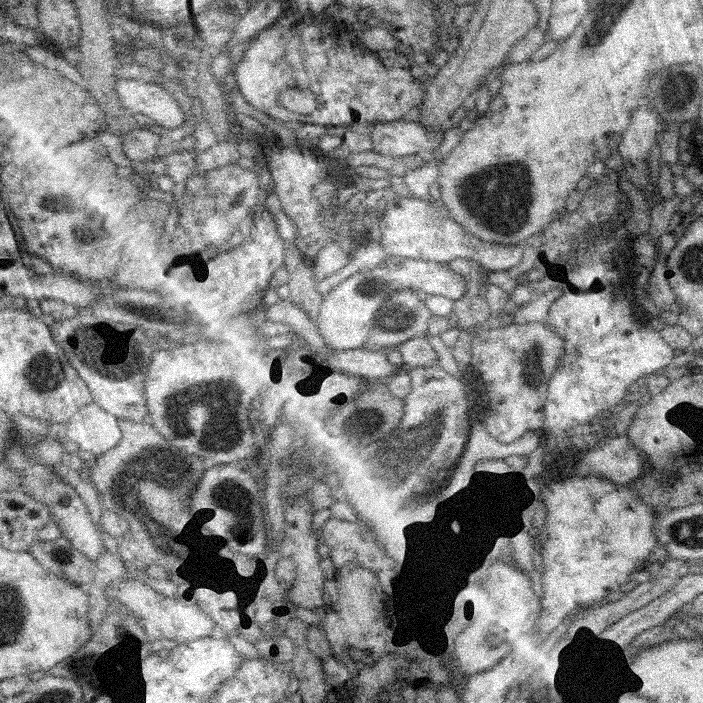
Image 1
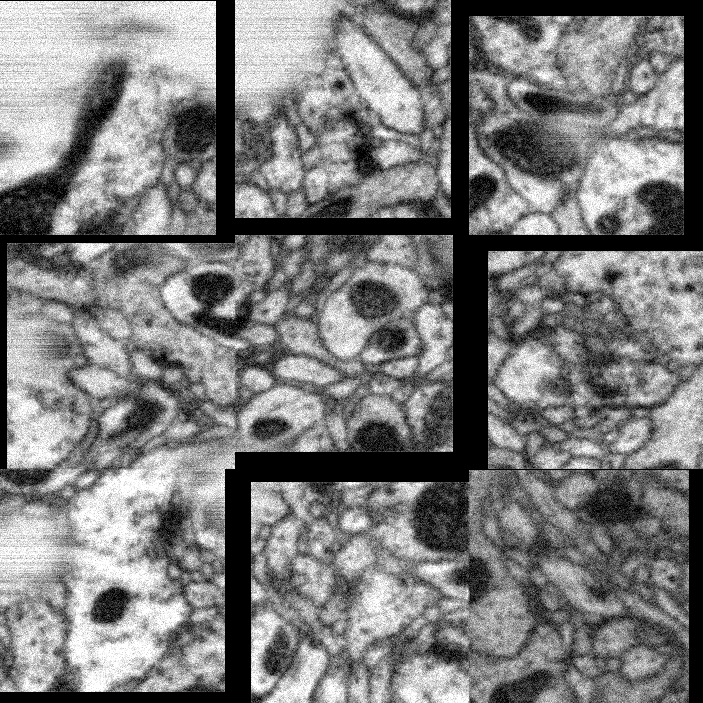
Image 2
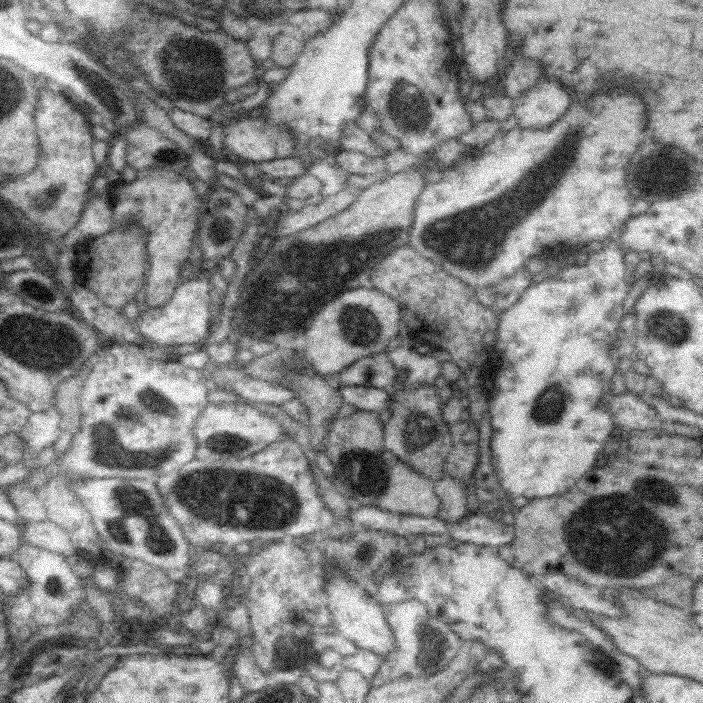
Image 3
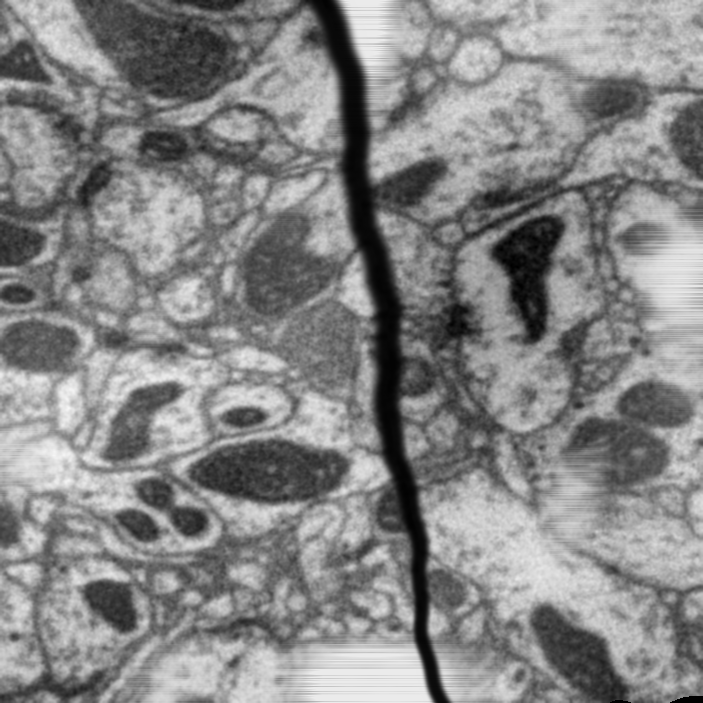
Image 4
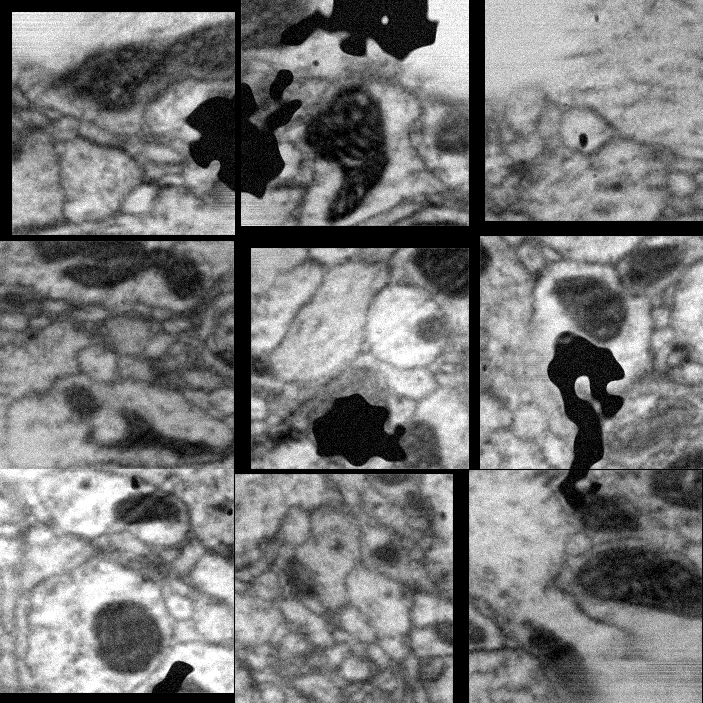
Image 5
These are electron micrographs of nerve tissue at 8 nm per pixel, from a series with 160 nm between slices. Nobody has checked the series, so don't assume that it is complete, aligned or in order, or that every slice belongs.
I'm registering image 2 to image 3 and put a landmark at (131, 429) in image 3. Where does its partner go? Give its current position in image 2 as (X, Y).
(624, 222)

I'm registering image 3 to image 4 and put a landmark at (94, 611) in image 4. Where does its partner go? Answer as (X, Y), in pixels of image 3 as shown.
(44, 609)

